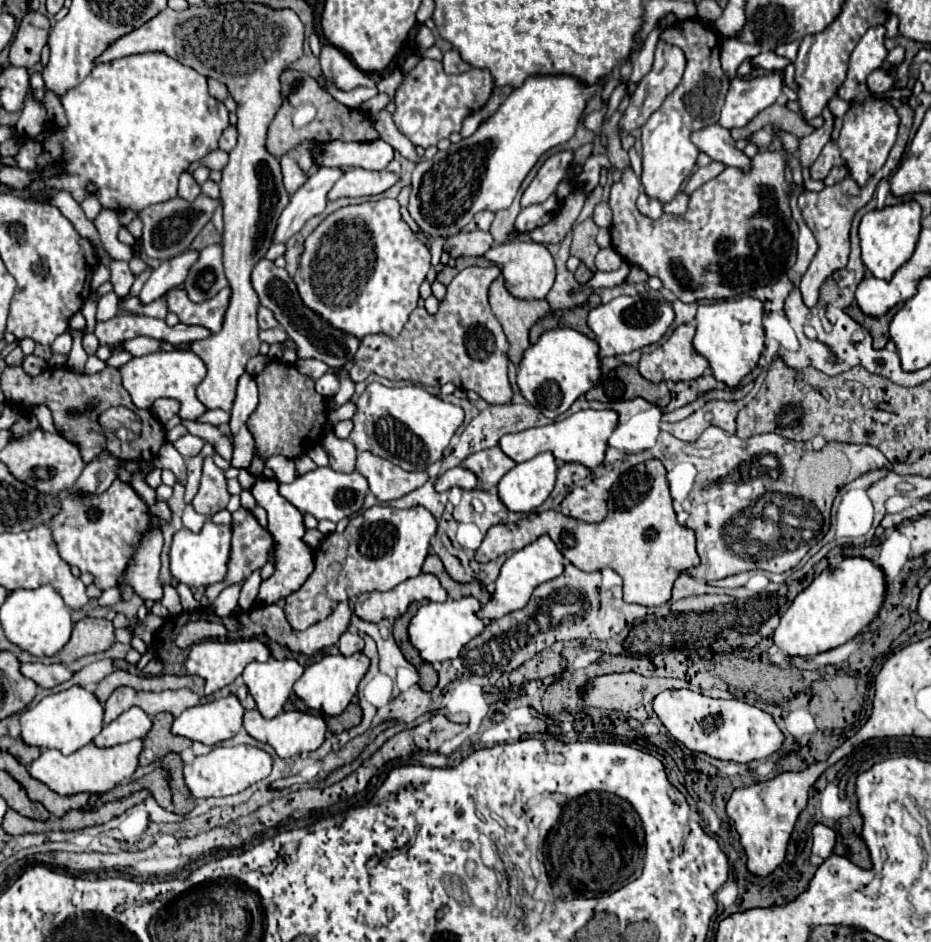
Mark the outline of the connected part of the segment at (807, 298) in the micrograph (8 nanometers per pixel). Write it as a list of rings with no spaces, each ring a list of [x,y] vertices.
[[[899,107],[899,117],[901,117],[901,125],[899,125],[899,139],[895,141],[891,153],[889,153],[889,159],[883,167],[867,181],[865,187],[859,187],[853,177],[845,177],[841,183],[833,185],[833,187],[825,187],[823,191],[815,193],[815,191],[801,191],[799,193],[799,207],[803,211],[803,219],[807,223],[807,227],[813,231],[817,243],[819,243],[819,251],[817,255],[813,257],[807,273],[803,275],[801,279],[801,293],[803,293],[803,303],[807,307],[813,307],[817,303],[817,297],[819,297],[819,287],[823,285],[823,281],[833,275],[833,271],[837,269],[843,269],[847,265],[847,257],[849,257],[849,229],[851,229],[851,221],[855,217],[855,213],[865,207],[873,193],[875,193],[877,183],[885,177],[890,175],[891,171],[899,165],[901,161],[901,155],[905,151],[905,145],[907,145],[907,139],[909,139],[909,129],[913,125],[913,109],[911,107]]]

